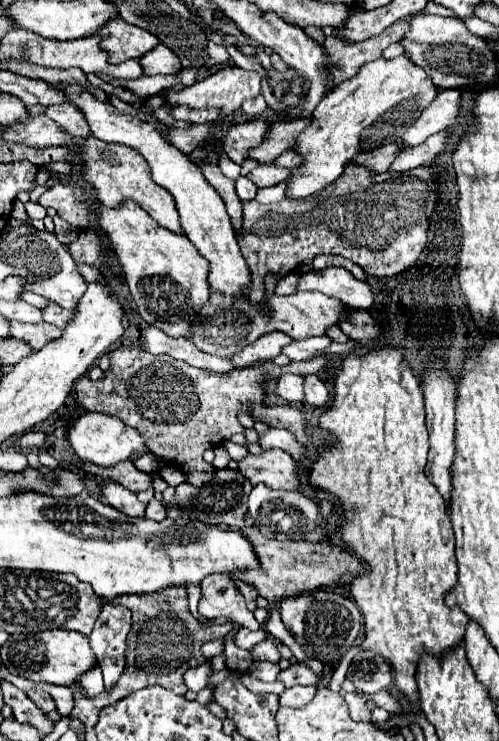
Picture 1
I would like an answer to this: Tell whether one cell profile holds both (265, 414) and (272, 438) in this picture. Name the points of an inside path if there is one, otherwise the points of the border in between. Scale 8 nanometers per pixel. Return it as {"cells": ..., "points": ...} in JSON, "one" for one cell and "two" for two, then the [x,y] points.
{"cells":"two","points":[[271,427],[278,427],[290,431],[297,438],[297,441],[303,444]]}

